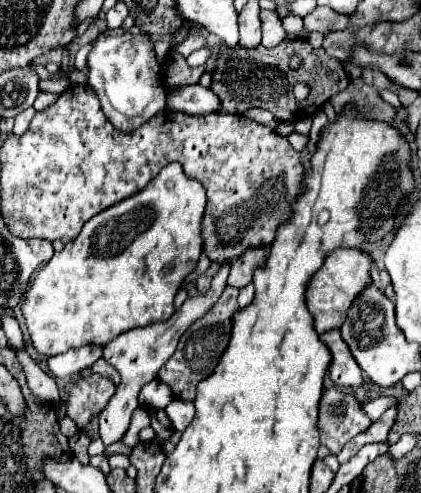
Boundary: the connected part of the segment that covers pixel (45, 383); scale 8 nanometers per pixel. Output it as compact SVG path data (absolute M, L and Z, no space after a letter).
M19 351L17 353L19 357L19 363L25 371L25 377L27 377L27 385L31 389L31 393L43 401L49 401L49 403L59 403L59 389L57 389L57 383L55 379L45 373L31 357L27 351Z

